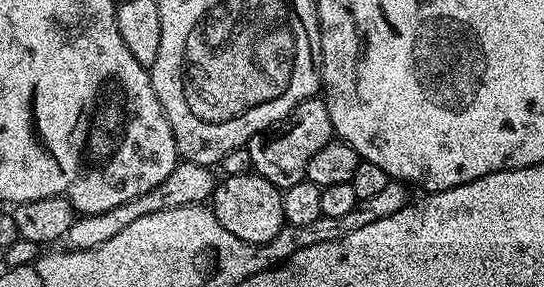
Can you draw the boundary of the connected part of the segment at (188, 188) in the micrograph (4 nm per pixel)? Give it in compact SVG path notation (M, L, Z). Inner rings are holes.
M181 161L173 168L172 174L168 178L153 187L147 194L142 194L140 198L130 199L128 202L116 206L115 209L105 211L104 214L77 217L74 224L69 227L69 234L66 237L66 242L69 243L67 245L75 251L92 249L102 245L110 238L116 237L125 227L130 226L139 218L147 217L148 214L209 201L218 185L217 178L215 179L211 172L213 171L207 165Z

